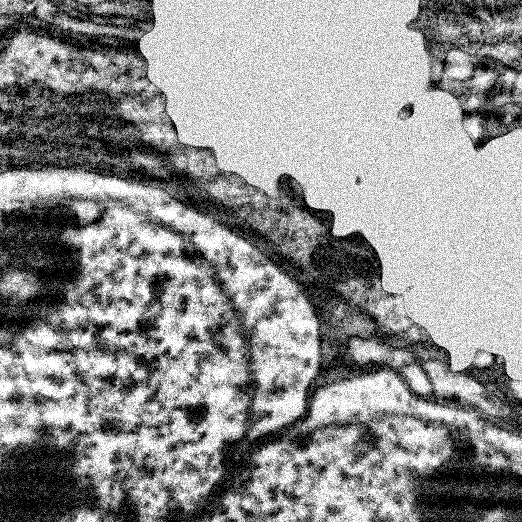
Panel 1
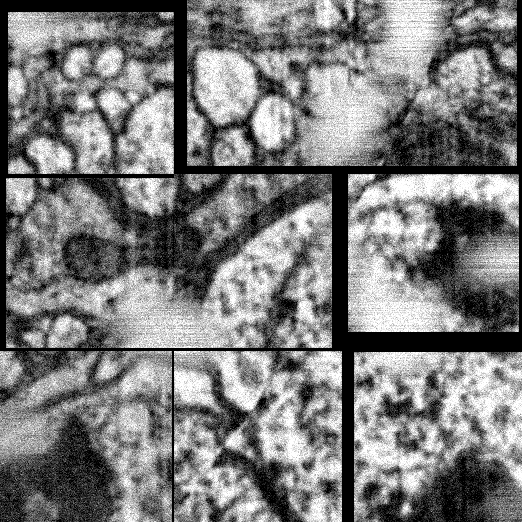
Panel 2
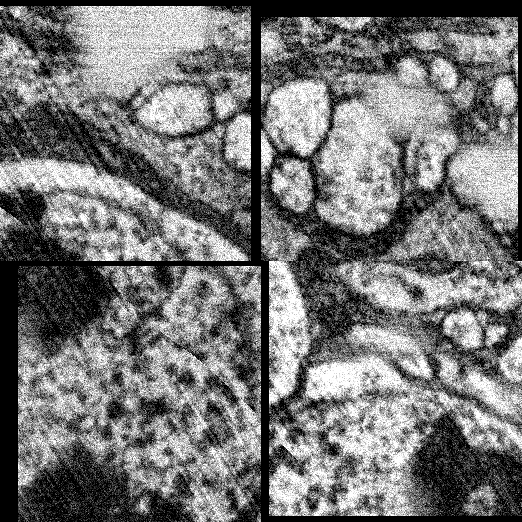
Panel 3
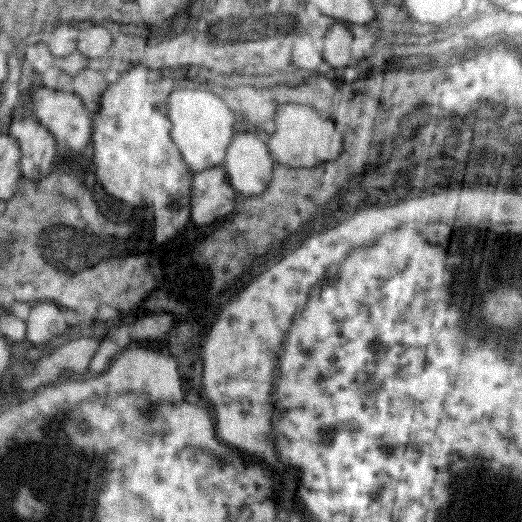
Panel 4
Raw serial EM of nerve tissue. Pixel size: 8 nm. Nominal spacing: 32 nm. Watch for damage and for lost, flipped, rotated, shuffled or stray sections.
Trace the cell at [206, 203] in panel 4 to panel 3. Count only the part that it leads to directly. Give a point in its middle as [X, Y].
[293, 184]

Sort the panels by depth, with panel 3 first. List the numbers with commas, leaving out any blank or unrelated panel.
3, 2, 1, 4

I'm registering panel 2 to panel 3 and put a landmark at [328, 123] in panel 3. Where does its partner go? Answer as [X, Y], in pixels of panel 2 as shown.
[196, 94]

